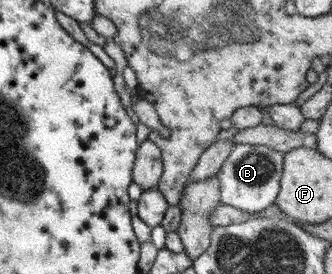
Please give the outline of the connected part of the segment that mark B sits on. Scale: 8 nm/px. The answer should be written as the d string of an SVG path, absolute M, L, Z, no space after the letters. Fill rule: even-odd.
M236 144L218 172L221 203L250 213L274 206L282 174L282 152L262 144Z

